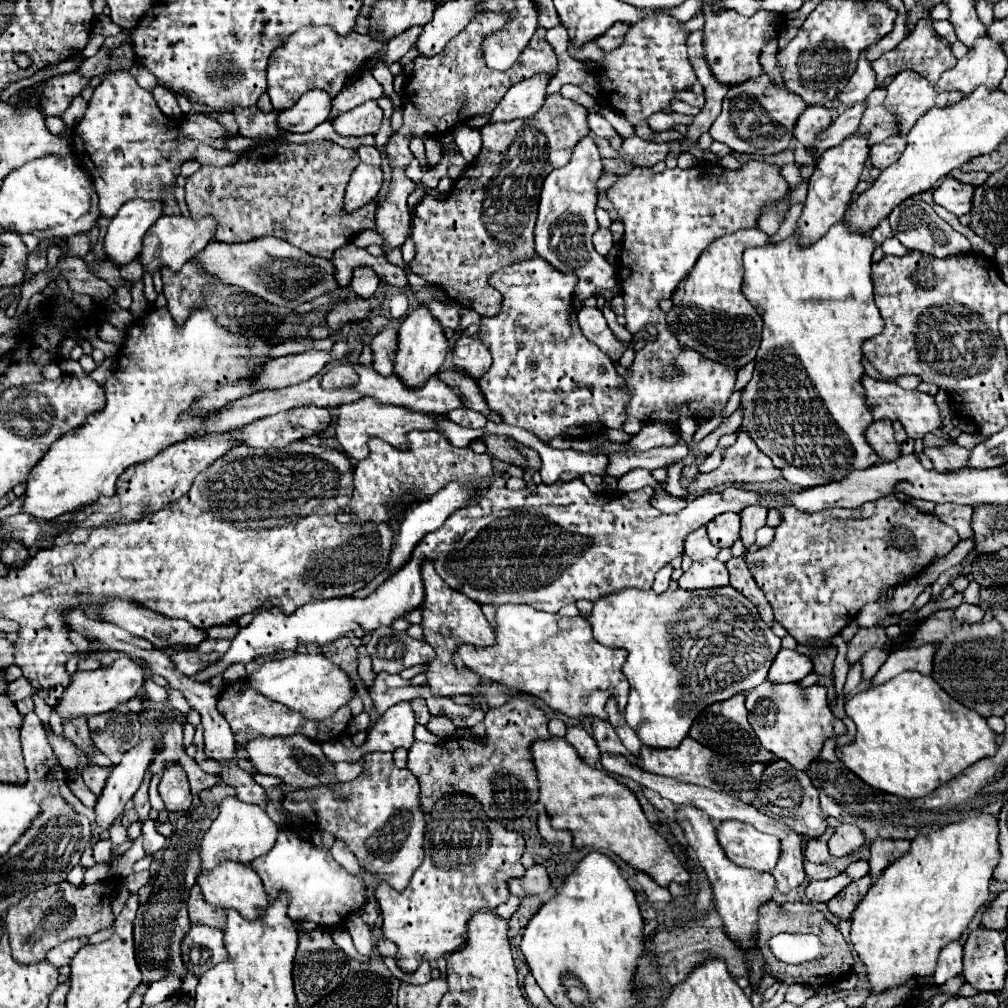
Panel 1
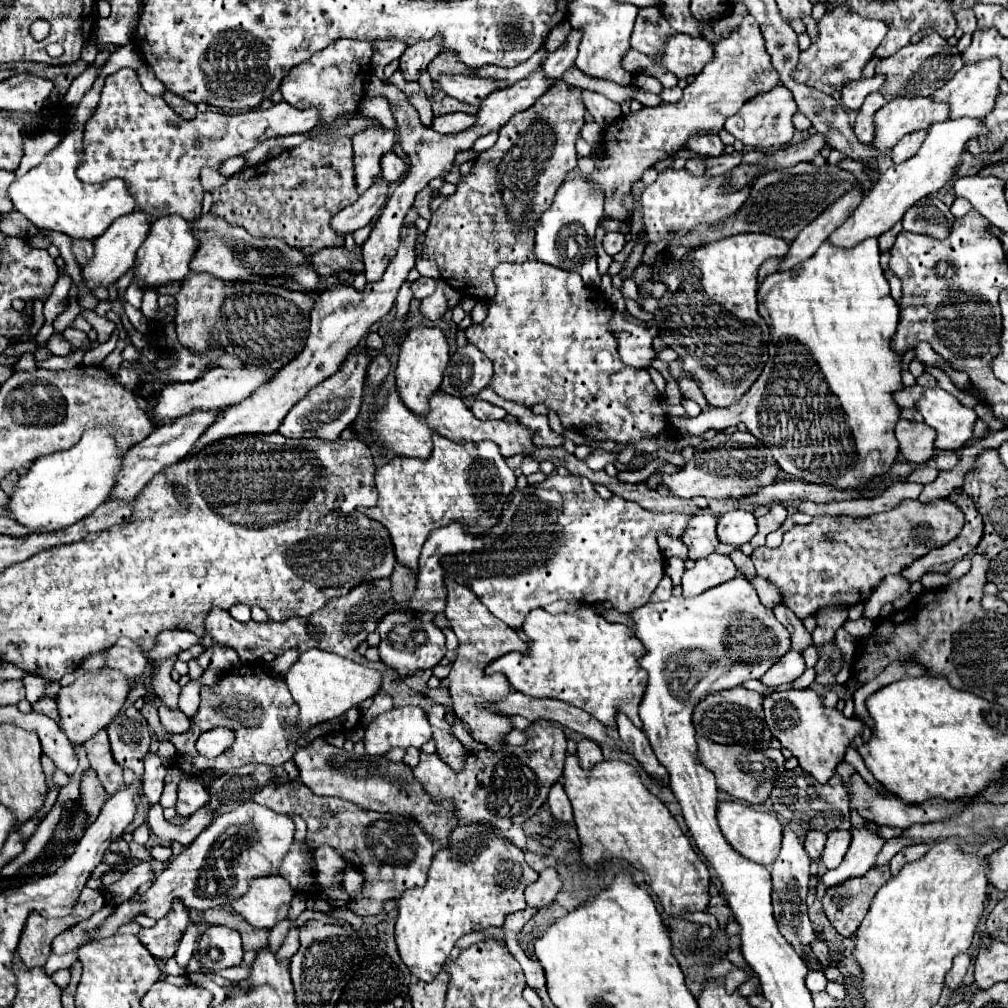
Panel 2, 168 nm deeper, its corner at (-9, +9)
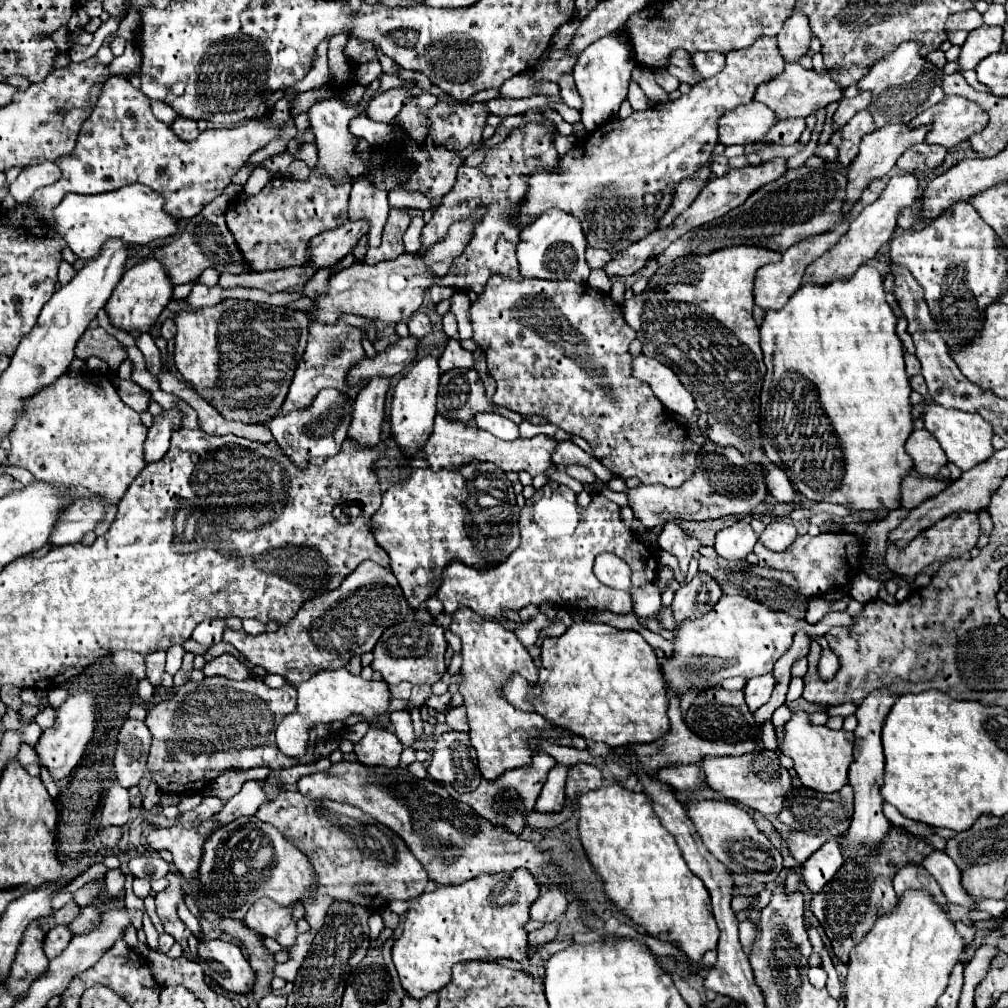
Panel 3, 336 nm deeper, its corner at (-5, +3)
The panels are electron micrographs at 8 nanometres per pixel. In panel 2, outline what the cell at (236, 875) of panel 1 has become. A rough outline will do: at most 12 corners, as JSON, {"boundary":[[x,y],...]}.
{"boundary":[[280,877],[250,883],[232,903],[252,927],[288,919],[294,889]]}

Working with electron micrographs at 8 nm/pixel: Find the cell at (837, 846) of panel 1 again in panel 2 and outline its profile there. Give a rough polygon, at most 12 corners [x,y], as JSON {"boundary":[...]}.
{"boundary":[[850,831],[828,833],[820,863],[836,869],[850,847]]}

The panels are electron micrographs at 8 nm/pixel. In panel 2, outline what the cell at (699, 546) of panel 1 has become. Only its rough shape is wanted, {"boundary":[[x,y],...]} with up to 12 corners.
{"boundary":[[692,517],[682,533],[688,559],[710,555],[716,545],[716,519]]}

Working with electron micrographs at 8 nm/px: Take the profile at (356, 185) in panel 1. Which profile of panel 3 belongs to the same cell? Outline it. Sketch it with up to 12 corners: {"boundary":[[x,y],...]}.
{"boundary":[[366,219],[320,233],[310,241],[310,263],[334,265],[368,233]]}

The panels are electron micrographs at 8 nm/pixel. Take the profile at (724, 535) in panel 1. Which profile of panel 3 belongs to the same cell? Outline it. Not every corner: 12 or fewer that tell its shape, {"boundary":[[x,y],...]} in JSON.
{"boundary":[[738,519],[716,533],[714,549],[724,559],[742,561],[758,537]]}

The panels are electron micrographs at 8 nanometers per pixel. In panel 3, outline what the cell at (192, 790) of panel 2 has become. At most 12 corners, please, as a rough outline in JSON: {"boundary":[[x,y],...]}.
{"boundary":[[204,797],[170,829],[154,829],[148,845],[170,851],[186,877],[198,873],[202,843],[198,823],[222,809],[224,801]]}

